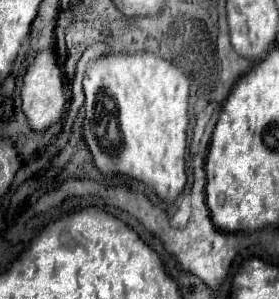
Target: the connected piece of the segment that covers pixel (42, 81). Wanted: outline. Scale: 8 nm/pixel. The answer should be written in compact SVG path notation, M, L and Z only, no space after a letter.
M53 51L49 55L37 55L25 75L21 99L33 131L43 133L63 119L67 99L63 95L63 73Z

